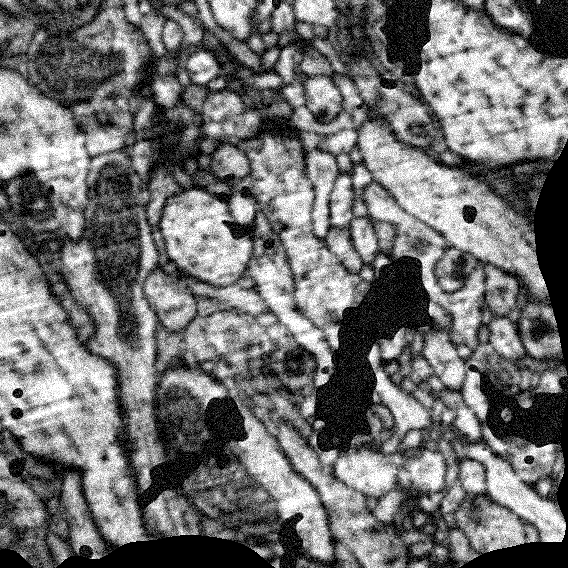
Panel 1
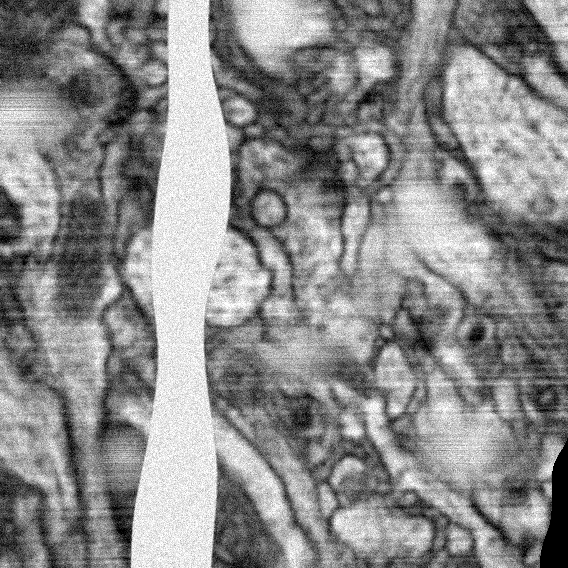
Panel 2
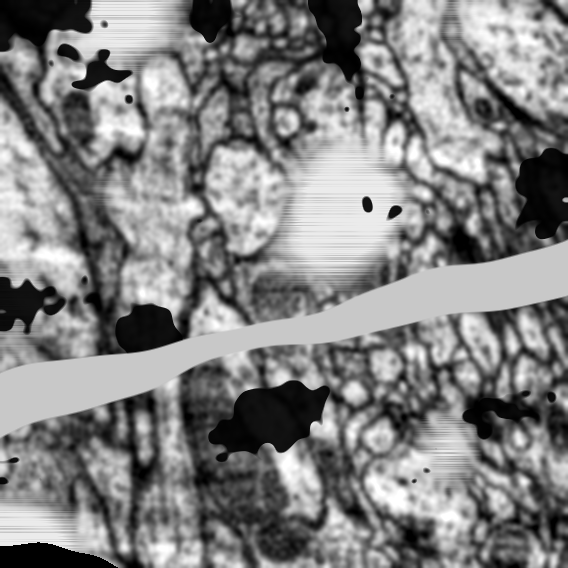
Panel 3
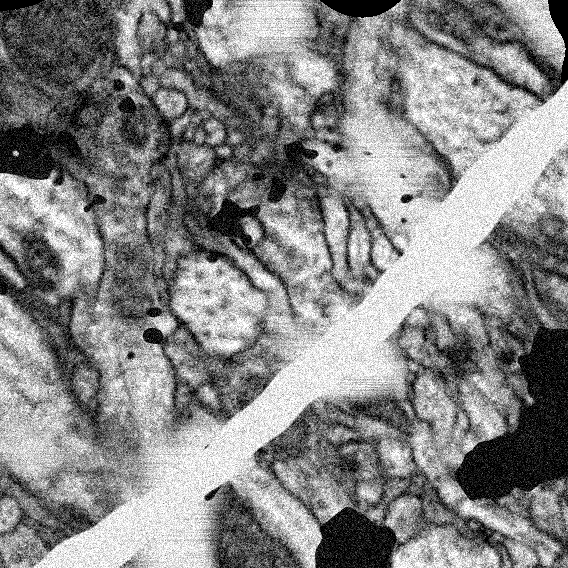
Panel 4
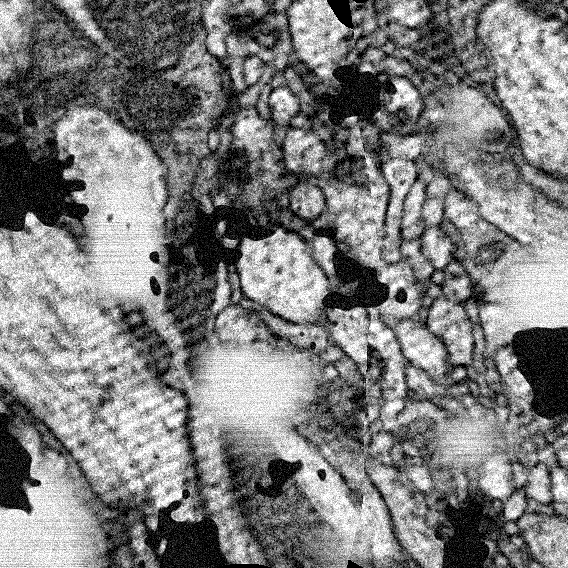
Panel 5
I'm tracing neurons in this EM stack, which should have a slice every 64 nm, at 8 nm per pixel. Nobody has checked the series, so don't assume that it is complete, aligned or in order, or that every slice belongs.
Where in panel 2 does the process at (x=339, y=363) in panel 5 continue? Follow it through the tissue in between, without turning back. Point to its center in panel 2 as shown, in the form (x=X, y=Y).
(x=291, y=387)

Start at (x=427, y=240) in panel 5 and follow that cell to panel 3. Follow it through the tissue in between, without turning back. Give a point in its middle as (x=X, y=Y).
(x=415, y=190)

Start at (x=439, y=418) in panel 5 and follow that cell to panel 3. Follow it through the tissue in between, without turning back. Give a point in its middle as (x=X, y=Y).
(x=380, y=438)

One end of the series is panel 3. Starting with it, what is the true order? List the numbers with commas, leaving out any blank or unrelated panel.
3, 4, 2, 1, 5

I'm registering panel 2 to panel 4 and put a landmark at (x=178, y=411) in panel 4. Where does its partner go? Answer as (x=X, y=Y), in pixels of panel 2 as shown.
(x=108, y=376)

